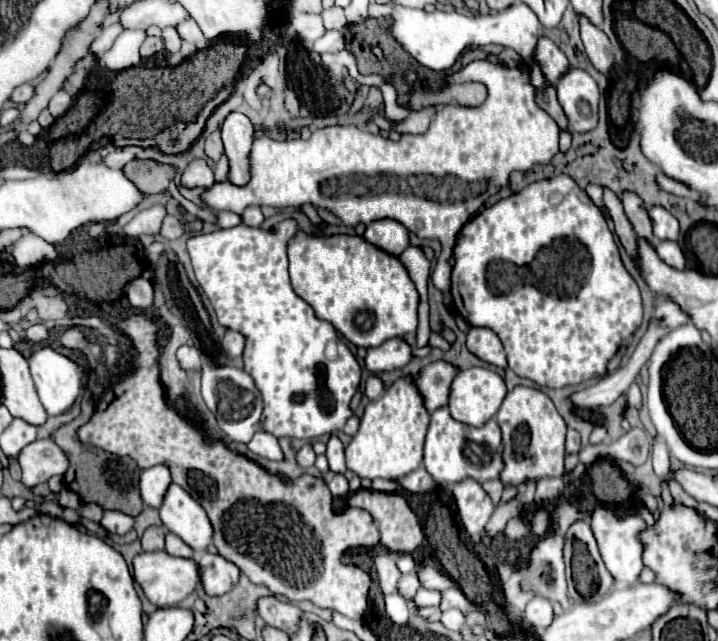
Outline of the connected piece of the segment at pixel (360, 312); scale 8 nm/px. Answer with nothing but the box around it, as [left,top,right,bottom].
[288,230,420,348]

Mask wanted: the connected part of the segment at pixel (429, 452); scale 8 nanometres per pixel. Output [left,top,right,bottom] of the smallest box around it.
[424,406,502,484]

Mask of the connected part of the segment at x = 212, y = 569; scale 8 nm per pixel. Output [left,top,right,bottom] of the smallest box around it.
[196,552,240,596]

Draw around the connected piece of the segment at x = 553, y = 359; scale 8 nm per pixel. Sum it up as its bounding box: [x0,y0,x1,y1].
[450,176,642,388]

